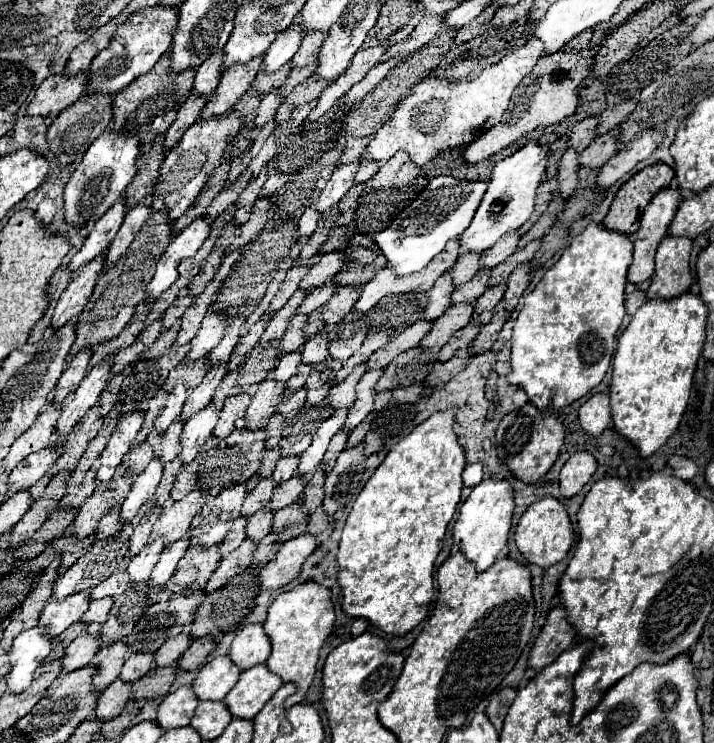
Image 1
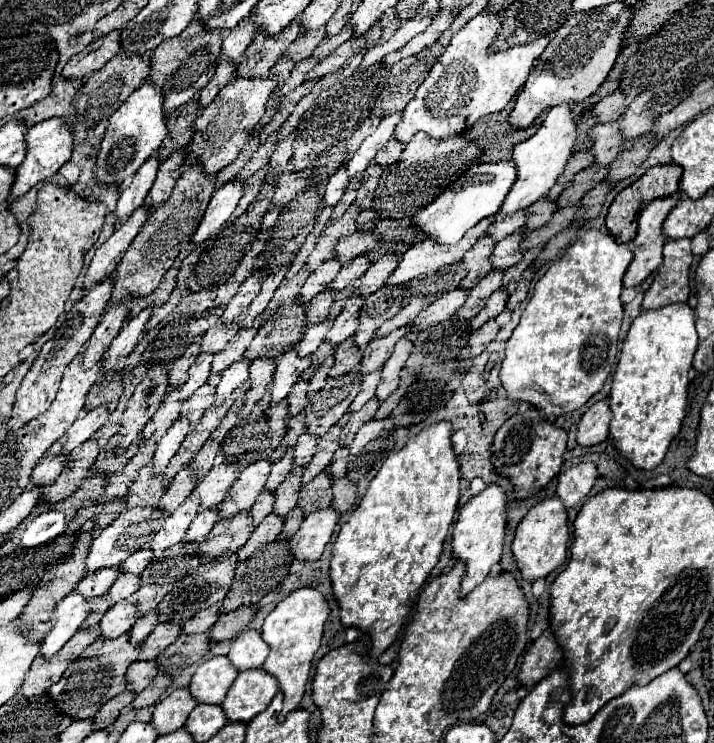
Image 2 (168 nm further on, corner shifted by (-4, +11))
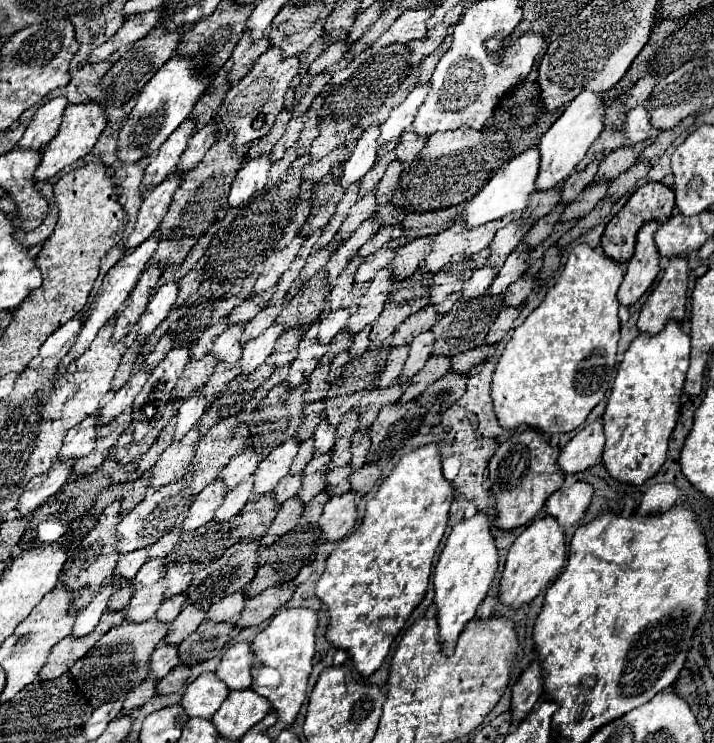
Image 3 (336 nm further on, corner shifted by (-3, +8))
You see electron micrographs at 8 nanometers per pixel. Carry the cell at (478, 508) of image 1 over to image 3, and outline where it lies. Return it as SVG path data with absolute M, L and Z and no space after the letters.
M477 511L469 519L461 519L441 551L441 557L435 567L435 603L439 619L439 641L447 655L453 653L455 641L469 619L475 617L475 611L483 597L487 595L491 581L497 573L499 553L495 539L491 535L491 519L485 511Z

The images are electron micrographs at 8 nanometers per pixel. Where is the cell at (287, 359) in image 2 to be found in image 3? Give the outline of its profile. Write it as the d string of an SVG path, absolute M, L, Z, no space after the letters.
M303 339L297 347L297 357L291 363L289 369L289 379L287 379L287 387L295 389L299 387L317 367L319 359L329 351L329 345L319 345L317 339Z

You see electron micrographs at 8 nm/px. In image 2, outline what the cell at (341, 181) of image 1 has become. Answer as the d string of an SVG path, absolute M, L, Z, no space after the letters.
M394 112L390 116L386 116L380 126L362 142L362 146L358 148L358 152L352 156L352 160L348 162L348 174L350 176L356 176L356 174L362 174L368 164L372 162L372 158L376 156L376 152L392 138L394 134L394 128L396 124L402 120L402 112Z

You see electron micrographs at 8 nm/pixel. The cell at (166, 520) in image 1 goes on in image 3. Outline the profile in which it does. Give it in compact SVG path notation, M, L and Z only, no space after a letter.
M247 447L243 453L235 455L229 464L223 467L219 479L223 479L227 489L235 489L243 479L253 475L262 460L261 455L253 447Z

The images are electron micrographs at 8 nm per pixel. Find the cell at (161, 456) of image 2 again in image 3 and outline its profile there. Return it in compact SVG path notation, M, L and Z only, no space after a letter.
M201 389L195 391L189 399L185 399L181 403L181 407L179 407L177 415L175 415L175 419L177 419L175 441L179 441L201 419L201 415L205 413L205 407L207 407L207 403L203 399L203 391Z

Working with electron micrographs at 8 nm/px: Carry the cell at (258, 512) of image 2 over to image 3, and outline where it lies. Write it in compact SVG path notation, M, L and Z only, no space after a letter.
M301 473L299 475L287 475L287 477L283 477L277 483L275 491L273 491L275 503L285 503L287 499L295 497L295 493L299 491L299 487L301 487Z

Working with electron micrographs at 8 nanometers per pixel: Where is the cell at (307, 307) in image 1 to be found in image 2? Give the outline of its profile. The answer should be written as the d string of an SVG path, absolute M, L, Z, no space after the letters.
M358 256L354 262L348 262L348 264L342 268L342 272L336 276L336 280L330 284L330 288L336 290L336 292L348 288L352 282L356 282L358 278L362 278L362 276L366 274L366 270L370 268L370 264L372 264L372 262L370 262L366 256Z

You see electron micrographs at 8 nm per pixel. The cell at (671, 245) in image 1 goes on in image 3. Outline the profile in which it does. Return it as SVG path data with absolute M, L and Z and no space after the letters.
M671 257L669 265L647 297L637 327L643 333L659 333L669 319L681 321L685 317L685 295L687 295L687 259L685 257Z

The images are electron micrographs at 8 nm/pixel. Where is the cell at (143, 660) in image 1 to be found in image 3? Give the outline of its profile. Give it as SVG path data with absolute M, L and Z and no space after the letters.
M187 605L177 619L169 625L169 631L163 639L163 643L171 643L171 645L179 645L183 639L187 639L205 619L205 611L201 607L195 605Z

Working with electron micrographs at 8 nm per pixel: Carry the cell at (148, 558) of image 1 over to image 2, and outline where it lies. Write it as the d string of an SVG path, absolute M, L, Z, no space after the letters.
M188 498L182 506L178 506L168 518L166 518L166 526L154 536L154 542L152 542L152 550L158 552L158 550L166 550L178 542L184 540L184 534L186 530L190 528L192 520L196 518L198 514L198 508L200 508L200 500L194 500L194 498Z

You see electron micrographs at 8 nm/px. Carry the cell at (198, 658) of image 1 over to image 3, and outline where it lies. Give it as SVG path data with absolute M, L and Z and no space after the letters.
M283 583L277 587L269 587L263 593L259 593L257 597L249 599L241 619L235 623L235 627L239 629L247 629L247 627L257 627L261 625L265 619L269 619L279 607L283 607L293 595L291 585Z

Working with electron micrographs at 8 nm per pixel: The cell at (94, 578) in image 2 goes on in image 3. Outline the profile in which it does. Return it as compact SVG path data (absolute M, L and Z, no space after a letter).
M147 549L127 553L119 559L119 563L115 567L115 573L119 573L119 577L123 577L123 579L131 579L131 577L135 577L135 573L139 571L139 567L145 561L147 561Z

